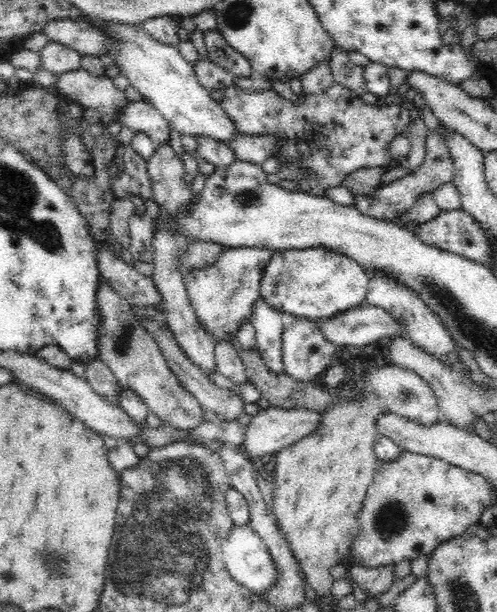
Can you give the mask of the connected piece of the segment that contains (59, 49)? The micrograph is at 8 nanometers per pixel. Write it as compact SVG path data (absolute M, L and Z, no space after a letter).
M49 40L38 54L41 67L51 73L60 74L81 68L82 55L59 42Z

